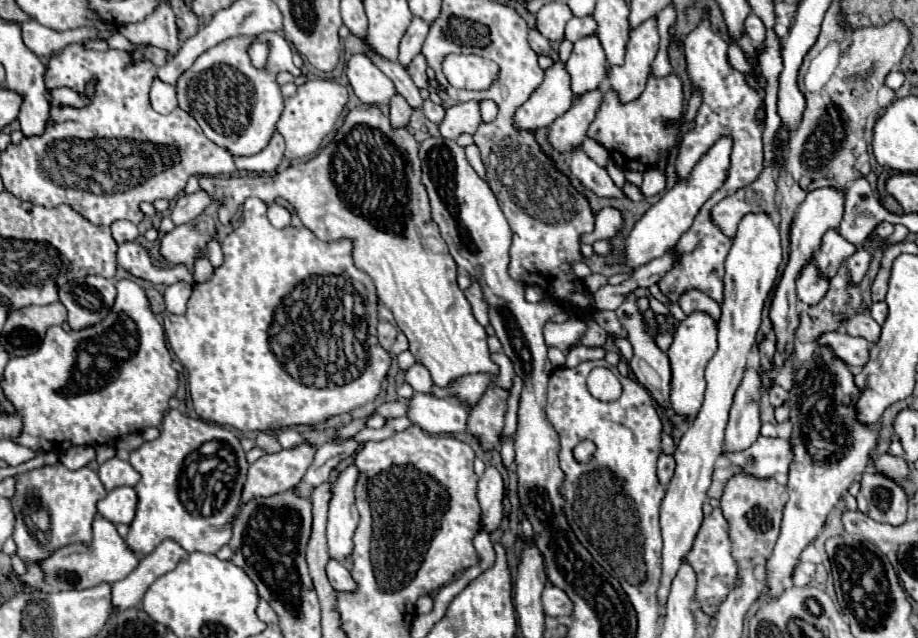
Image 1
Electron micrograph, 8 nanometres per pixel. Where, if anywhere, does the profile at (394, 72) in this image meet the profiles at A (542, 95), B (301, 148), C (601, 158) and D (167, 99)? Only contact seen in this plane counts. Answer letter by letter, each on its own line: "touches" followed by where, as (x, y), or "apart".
A: apart
B: apart
C: apart
D: apart

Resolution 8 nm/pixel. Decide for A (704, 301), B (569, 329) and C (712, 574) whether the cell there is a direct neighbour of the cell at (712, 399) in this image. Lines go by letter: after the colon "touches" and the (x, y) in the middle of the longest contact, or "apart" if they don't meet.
A: touches (720, 311)
B: apart
C: touches (694, 538)

